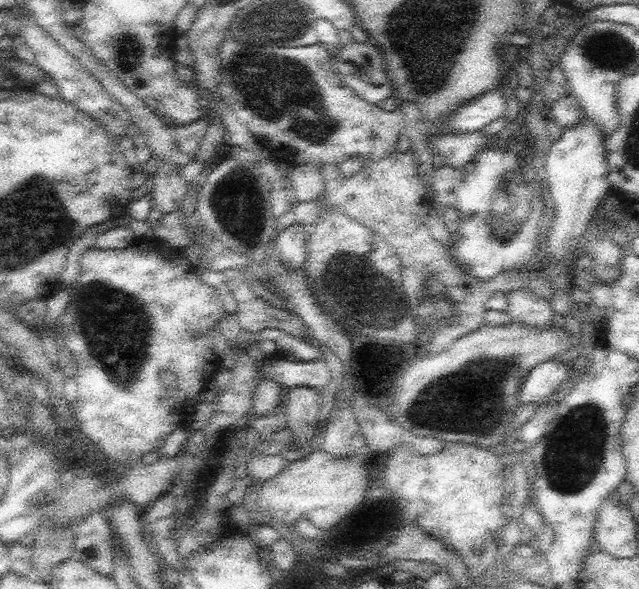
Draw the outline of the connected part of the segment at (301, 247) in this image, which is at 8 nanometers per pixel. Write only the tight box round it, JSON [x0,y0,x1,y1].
[277,223,309,270]

